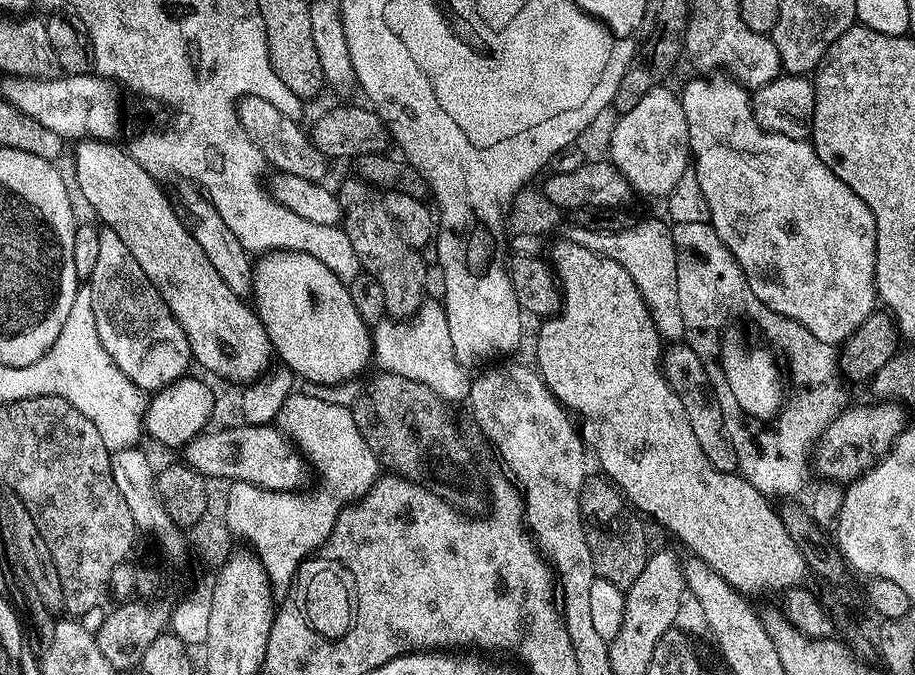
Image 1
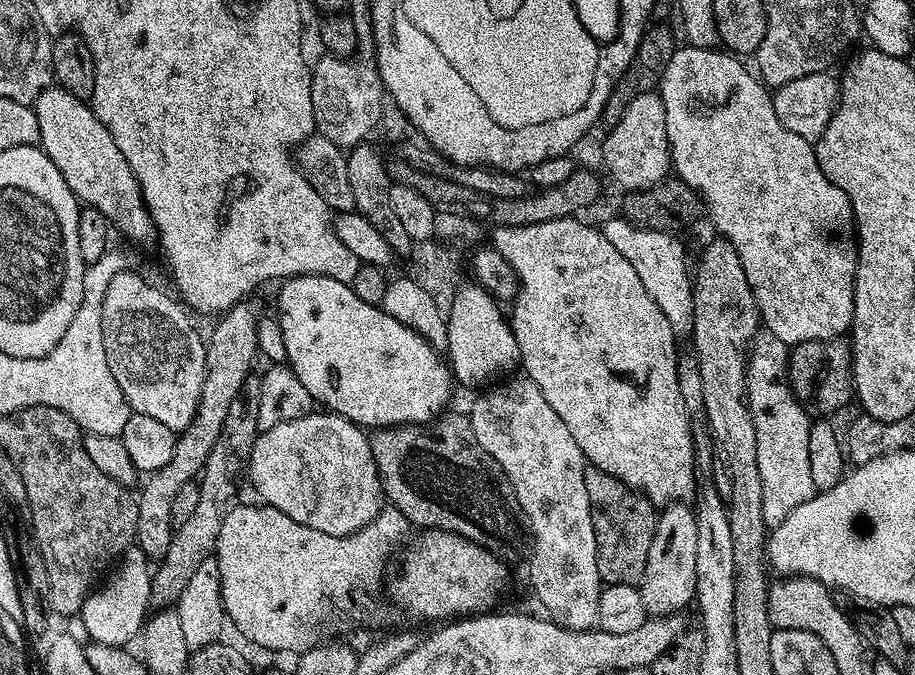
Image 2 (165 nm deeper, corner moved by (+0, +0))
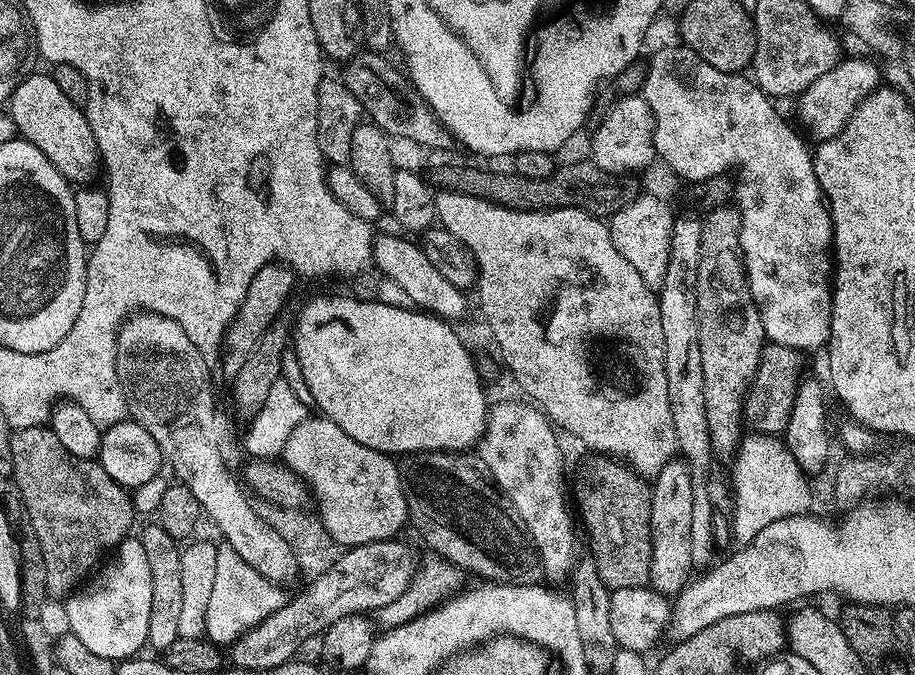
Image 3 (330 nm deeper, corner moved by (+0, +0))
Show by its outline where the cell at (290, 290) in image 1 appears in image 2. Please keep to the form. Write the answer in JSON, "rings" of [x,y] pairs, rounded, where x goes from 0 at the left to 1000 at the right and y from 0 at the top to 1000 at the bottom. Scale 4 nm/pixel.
{"rings":[[[331,407],[316,409],[305,427],[301,467],[313,513],[313,539],[346,600],[387,624],[399,637],[431,634],[434,628],[467,630],[486,609],[485,597],[496,576],[491,541],[477,529],[478,517],[452,487],[433,476],[417,455],[396,447],[387,436],[384,419]]]}

